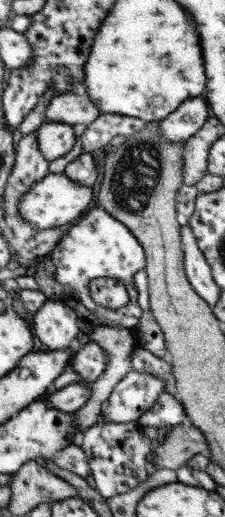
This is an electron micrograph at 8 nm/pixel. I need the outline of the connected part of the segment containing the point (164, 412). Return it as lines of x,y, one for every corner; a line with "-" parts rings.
162,393
160,396
157,396
155,403
153,403
151,407
139,415
136,423
139,424
142,429
145,428
145,426
167,426
170,429
175,425
181,424
185,417
183,406
181,406
174,397

